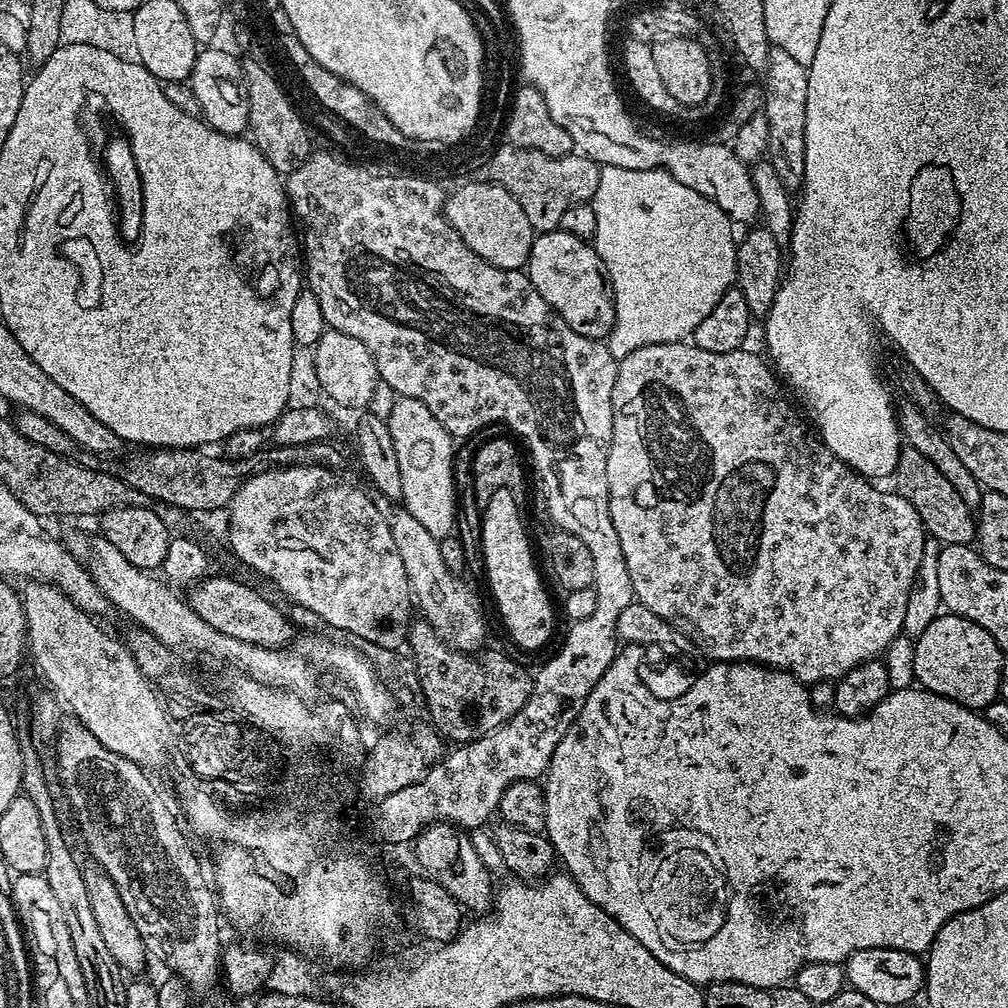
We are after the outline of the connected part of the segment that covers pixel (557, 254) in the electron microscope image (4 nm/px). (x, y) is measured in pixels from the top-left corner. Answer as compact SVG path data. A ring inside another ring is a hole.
M559 230L539 233L532 241L526 274L538 290L538 294L542 294L544 301L552 307L560 324L570 326L570 330L574 330L574 334L582 334L582 338L607 341L608 335L612 333L612 328L616 325L616 303L612 293L612 283L608 281L606 266L589 241Z

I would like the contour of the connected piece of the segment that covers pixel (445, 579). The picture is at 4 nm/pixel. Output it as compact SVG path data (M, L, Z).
M370 483L370 490L364 490L366 498L370 498L370 502L377 507L378 512L385 519L388 526L390 526L391 537L394 540L394 546L398 549L398 554L401 555L402 566L406 567L406 574L408 580L409 591L412 597L420 606L420 614L423 619L428 621L431 629L434 630L435 636L438 637L444 645L450 646L456 652L466 652L469 654L475 653L483 640L486 632L486 620L480 606L480 602L475 592L464 582L457 573L449 570L446 562L442 559L441 546L439 539L436 539L430 532L428 532L419 521L414 519L414 516L408 512L405 507L383 494L382 491L376 489L372 490Z

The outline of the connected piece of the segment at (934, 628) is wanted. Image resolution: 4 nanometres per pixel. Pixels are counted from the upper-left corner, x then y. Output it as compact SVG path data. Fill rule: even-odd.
M939 614L914 643L914 674L919 687L973 710L988 708L998 699L1006 656L982 626L961 616Z

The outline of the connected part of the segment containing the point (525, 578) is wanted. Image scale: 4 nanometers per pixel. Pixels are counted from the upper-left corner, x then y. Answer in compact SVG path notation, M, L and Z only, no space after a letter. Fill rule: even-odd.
M503 488L490 497L490 502L482 505L484 571L509 638L518 647L532 652L552 636L552 600L540 581L540 572L532 557L532 544L528 541L528 532L520 517L520 504L516 500L519 500L517 493Z

